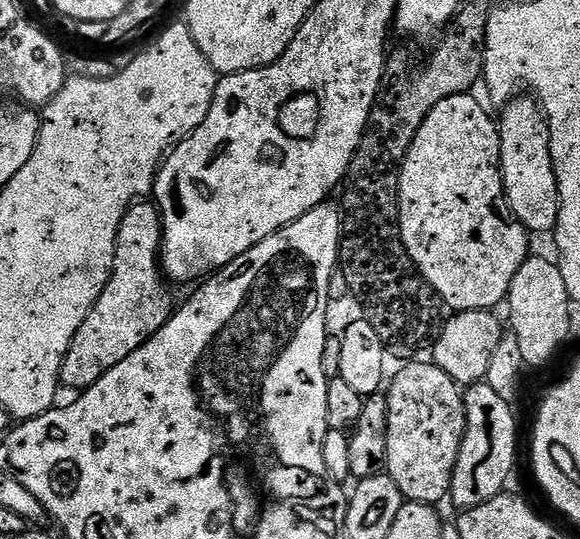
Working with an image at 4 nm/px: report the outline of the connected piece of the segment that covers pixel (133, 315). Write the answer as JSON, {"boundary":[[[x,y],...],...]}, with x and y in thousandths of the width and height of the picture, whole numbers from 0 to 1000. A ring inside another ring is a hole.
{"boundary":[[[234,373],[219,386],[202,425],[198,482],[191,512],[160,573],[140,596],[140,610],[122,635],[122,646],[105,677],[103,712],[141,729],[159,718],[195,677],[216,670],[222,655],[243,647],[264,618],[271,618],[295,592],[298,564],[290,519],[278,494],[281,416],[274,386],[260,373]]]}

